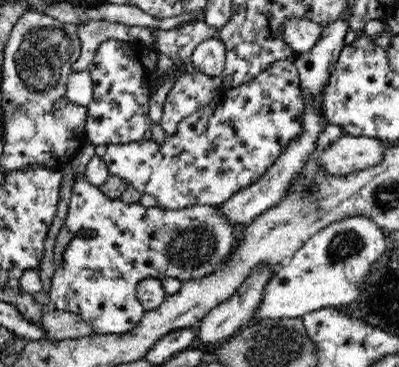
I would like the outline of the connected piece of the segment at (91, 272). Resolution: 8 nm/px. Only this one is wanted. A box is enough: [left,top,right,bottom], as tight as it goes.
[49,173,245,334]

